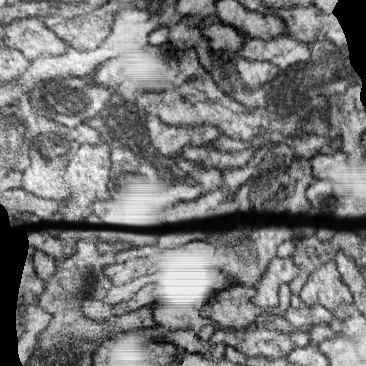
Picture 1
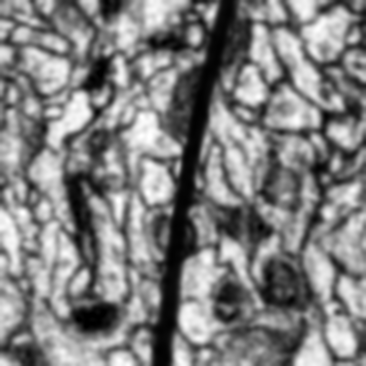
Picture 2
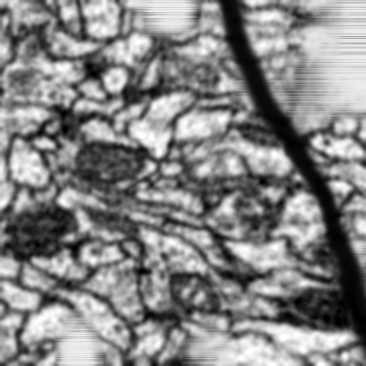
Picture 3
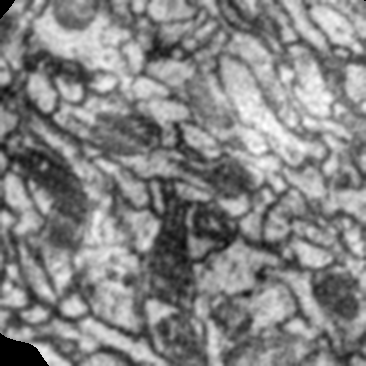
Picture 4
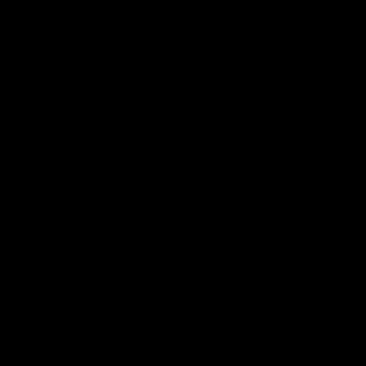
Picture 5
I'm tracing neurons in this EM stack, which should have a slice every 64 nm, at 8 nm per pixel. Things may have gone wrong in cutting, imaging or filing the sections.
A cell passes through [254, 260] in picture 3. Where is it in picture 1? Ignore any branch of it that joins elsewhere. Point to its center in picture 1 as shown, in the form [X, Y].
[85, 133]

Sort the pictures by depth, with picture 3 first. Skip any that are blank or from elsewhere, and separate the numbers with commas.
3, 2, 1, 4

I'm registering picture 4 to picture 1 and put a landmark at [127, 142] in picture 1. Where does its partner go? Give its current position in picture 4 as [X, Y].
[178, 258]

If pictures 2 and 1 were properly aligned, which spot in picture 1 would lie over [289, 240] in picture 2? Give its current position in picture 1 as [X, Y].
[93, 83]

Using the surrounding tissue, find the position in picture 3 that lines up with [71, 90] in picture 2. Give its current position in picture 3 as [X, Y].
[114, 42]

